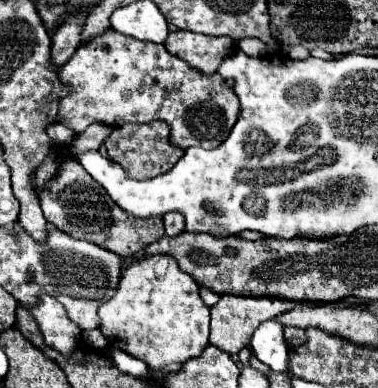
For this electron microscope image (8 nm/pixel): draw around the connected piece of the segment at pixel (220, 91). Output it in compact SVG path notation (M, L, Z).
M108 30L108 34L94 38L92 42L88 42L88 46L80 46L74 52L74 56L64 64L64 68L58 70L58 78L62 86L68 88L66 96L60 98L58 122L72 128L74 132L82 132L86 130L88 124L94 124L94 122L100 122L106 126L122 126L126 122L162 120L170 126L172 146L182 150L190 146L216 148L226 140L226 136L230 134L232 126L238 120L238 96L220 74L212 74L212 76L200 74L180 58L172 56L164 48L164 44L134 40L134 38L116 34L114 30Z

